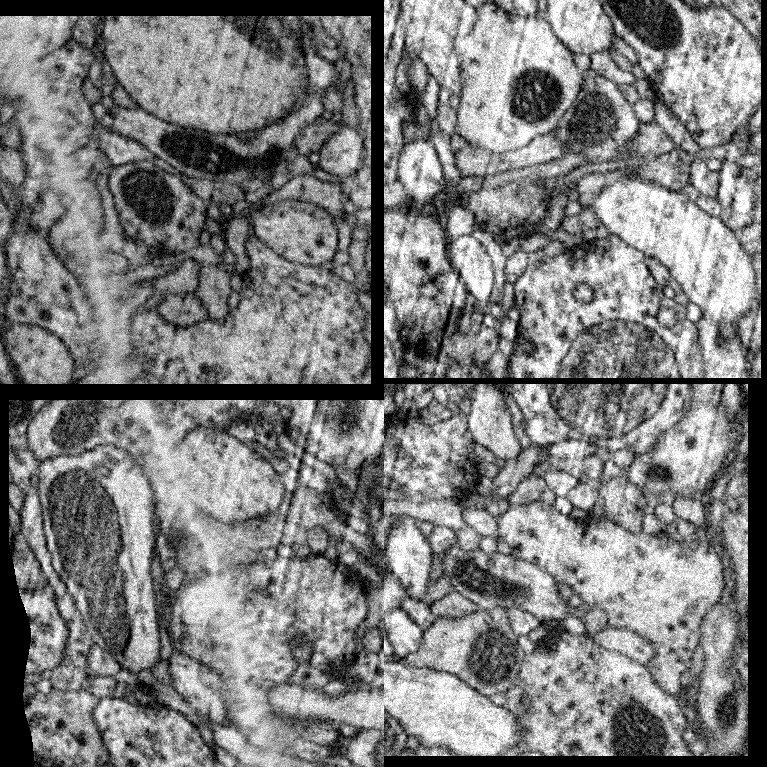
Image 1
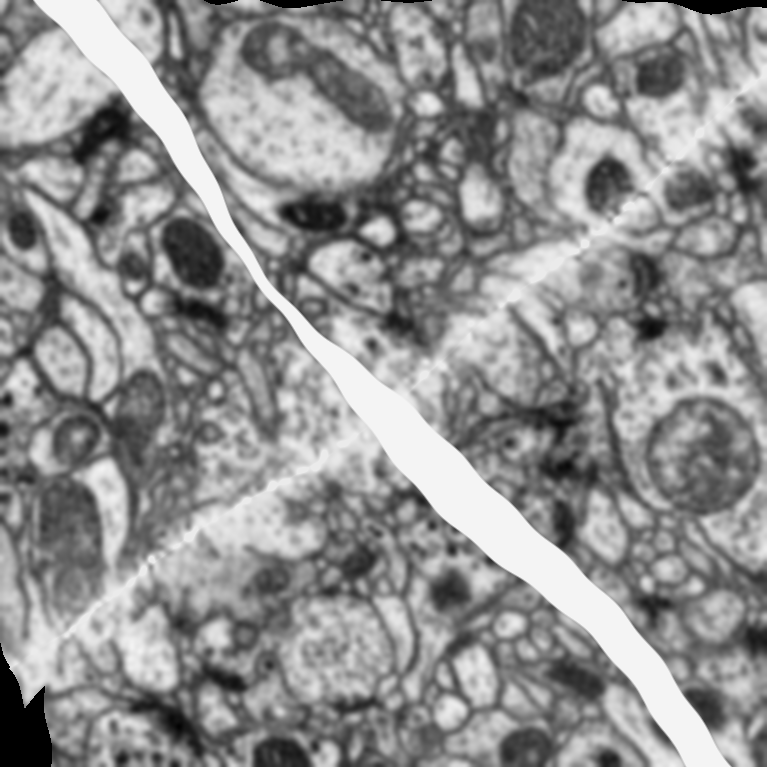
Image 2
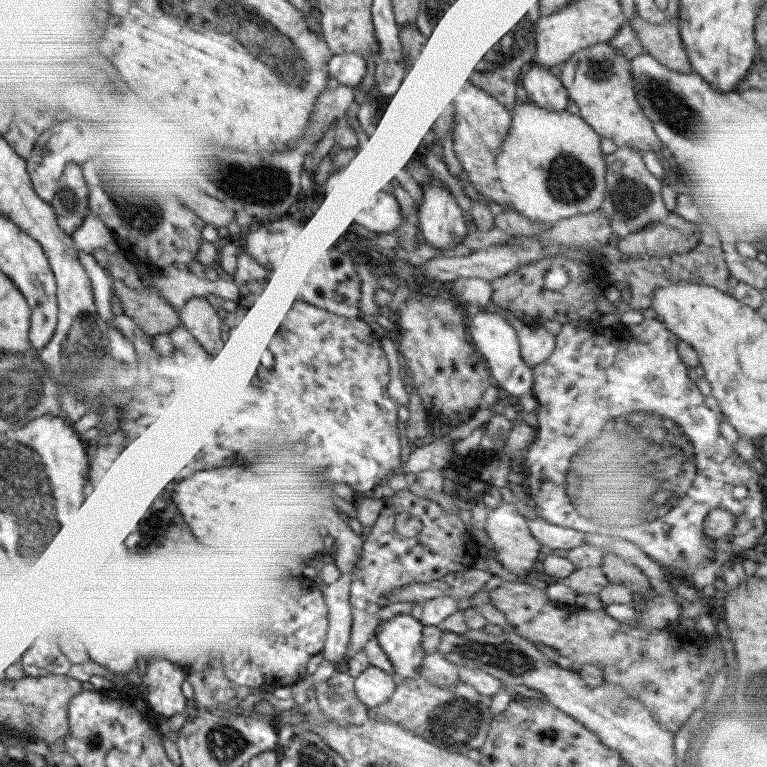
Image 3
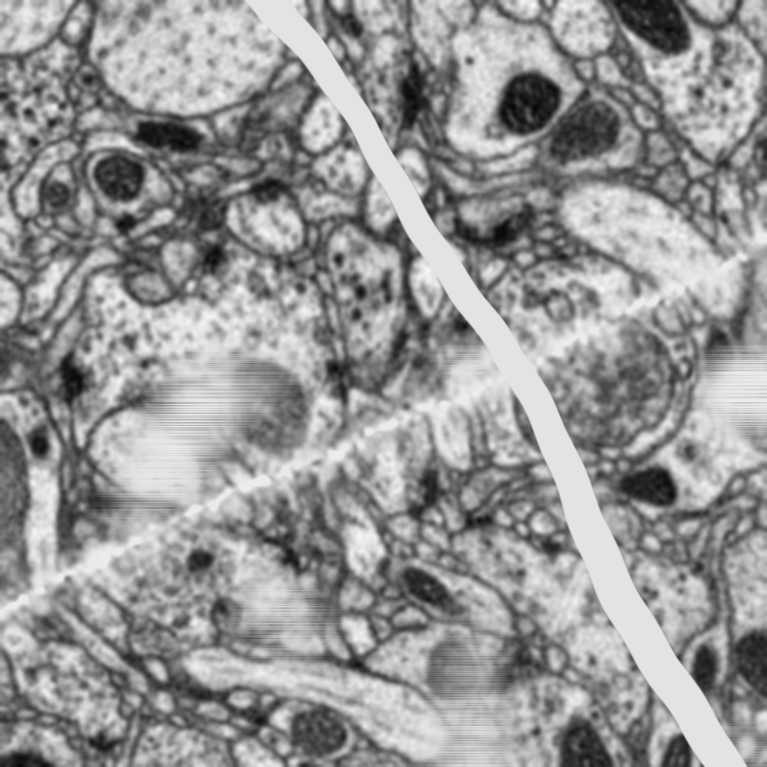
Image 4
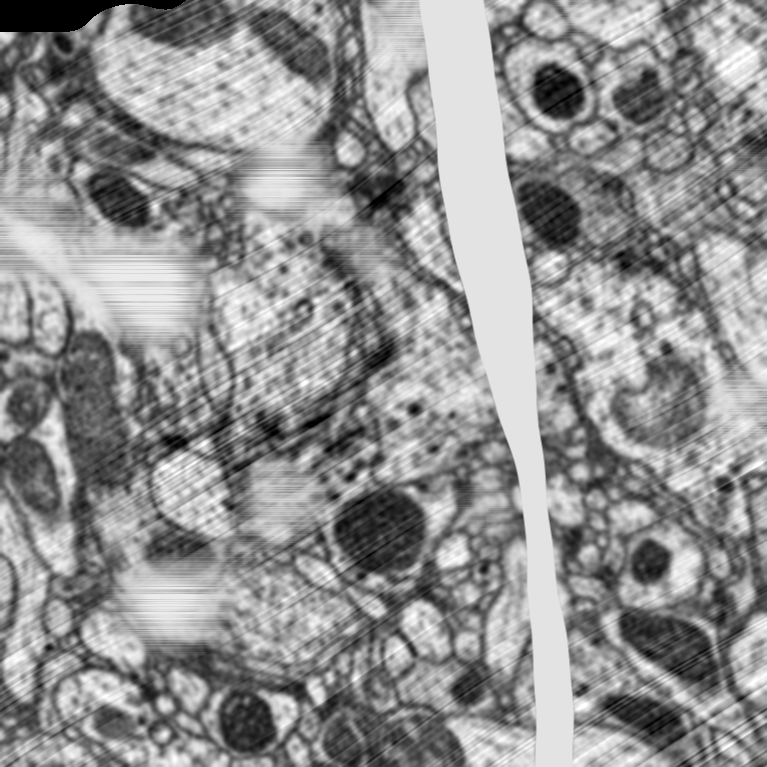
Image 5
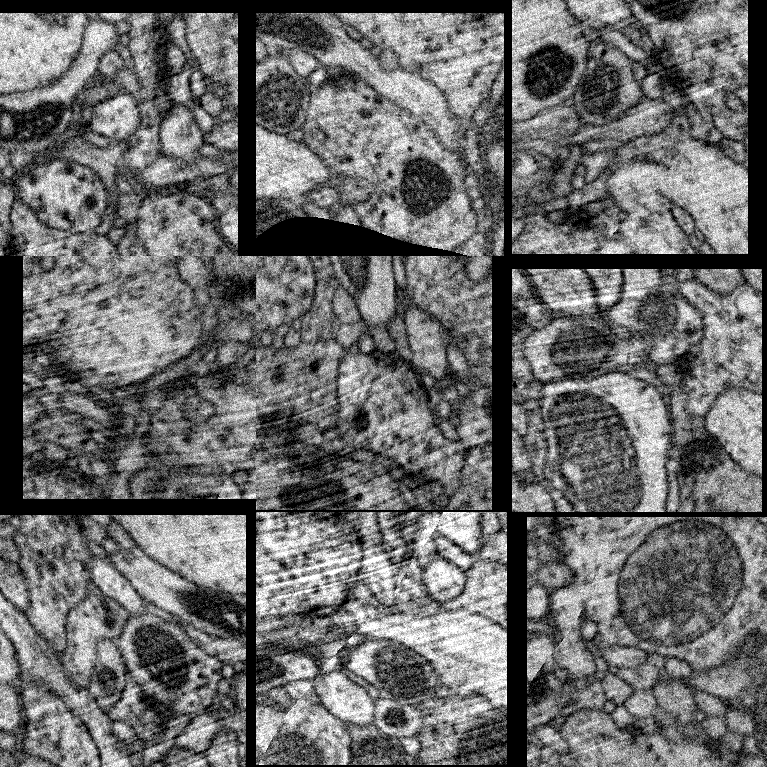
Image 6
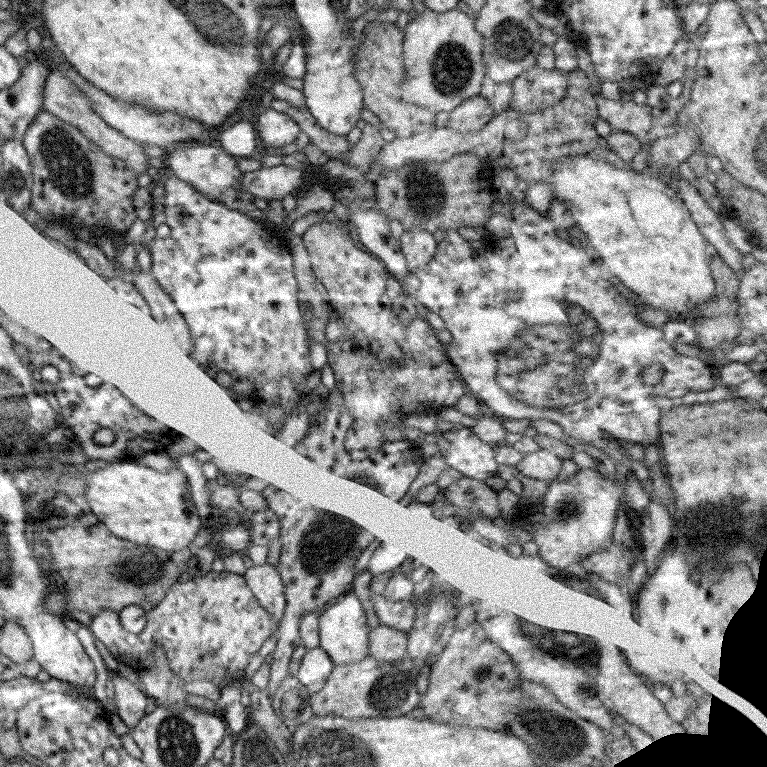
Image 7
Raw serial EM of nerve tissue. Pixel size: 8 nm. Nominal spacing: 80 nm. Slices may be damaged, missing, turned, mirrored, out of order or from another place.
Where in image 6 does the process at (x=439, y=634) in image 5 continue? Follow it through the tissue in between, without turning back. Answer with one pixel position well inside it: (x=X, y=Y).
(x=458, y=516)

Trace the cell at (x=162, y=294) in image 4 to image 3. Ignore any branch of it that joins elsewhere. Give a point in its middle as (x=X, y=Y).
(x=151, y=313)

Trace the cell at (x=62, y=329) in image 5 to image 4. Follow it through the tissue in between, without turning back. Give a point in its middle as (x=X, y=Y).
(x=30, y=113)

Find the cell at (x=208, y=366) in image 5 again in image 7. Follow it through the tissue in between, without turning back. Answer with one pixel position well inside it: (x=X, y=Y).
(x=166, y=316)

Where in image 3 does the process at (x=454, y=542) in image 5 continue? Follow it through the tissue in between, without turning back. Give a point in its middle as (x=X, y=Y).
(x=435, y=610)

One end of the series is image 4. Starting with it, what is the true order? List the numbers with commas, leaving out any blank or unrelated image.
4, 1, 6, 3, 2, 7, 5

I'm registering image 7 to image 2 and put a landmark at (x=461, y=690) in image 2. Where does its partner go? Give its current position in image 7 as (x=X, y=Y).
(x=328, y=646)

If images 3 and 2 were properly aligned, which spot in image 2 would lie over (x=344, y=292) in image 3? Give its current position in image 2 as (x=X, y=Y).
(x=381, y=292)

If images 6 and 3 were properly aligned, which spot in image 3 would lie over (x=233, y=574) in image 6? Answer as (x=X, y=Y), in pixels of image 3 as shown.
(x=220, y=120)

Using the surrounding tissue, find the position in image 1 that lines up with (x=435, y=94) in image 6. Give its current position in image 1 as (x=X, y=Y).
(x=644, y=637)

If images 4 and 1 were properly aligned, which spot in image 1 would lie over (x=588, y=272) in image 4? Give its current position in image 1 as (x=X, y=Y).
(x=608, y=260)

